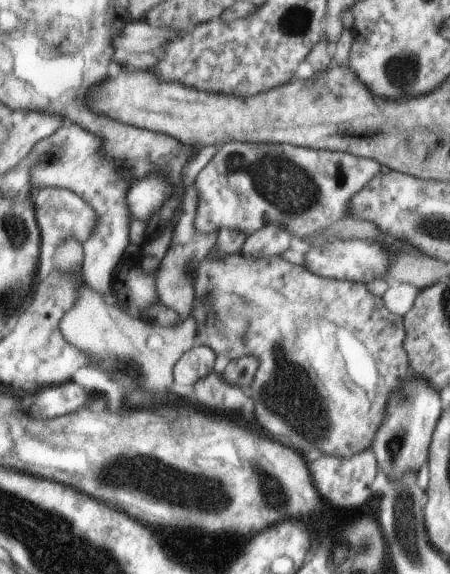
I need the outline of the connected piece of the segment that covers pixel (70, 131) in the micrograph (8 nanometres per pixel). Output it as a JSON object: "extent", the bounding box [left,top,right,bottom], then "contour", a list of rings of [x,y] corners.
{"extent":[25,121,133,295],"contour":[[[65,121],[62,129],[54,133],[32,151],[25,161],[32,164],[32,189],[43,190],[47,187],[74,191],[98,211],[98,225],[94,235],[85,243],[84,277],[94,291],[109,295],[114,289],[115,274],[122,265],[128,247],[132,244],[132,210],[128,195],[133,186],[128,179],[126,167],[118,161],[110,161],[102,155],[104,139],[86,131],[76,121]]]}

